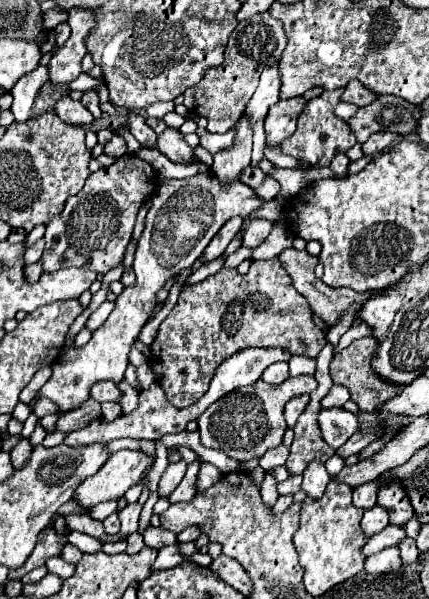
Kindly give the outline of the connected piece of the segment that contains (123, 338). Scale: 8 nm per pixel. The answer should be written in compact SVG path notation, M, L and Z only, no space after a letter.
M199 172L183 180L161 180L151 198L145 230L137 242L133 262L137 282L127 286L117 296L115 310L109 314L103 326L93 332L93 338L83 348L63 348L59 360L53 364L53 374L39 390L39 396L53 400L63 414L89 400L91 384L99 380L123 380L127 354L157 304L155 294L169 278L173 278L179 270L189 268L203 254L203 248L211 242L211 236L215 236L215 232L229 218L245 218L261 204L263 202L253 196L253 190L247 184L239 180L223 184L209 172Z

